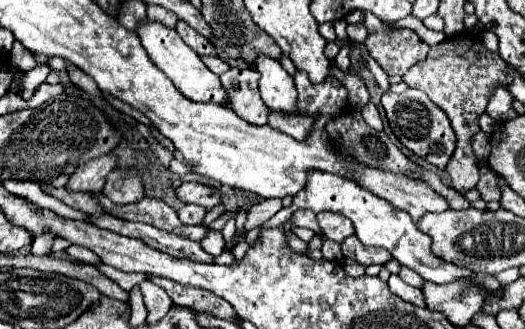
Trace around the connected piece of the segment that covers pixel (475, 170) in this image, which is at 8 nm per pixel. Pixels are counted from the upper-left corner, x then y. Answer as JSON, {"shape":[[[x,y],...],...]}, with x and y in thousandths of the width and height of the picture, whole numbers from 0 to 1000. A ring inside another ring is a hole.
{"shape":[[[878,97],[874,109],[851,109],[844,128],[821,140],[813,176],[798,195],[790,195],[771,231],[768,249],[779,267],[806,274],[859,365],[863,401],[870,413],[870,450],[851,498],[851,523],[859,535],[859,565],[870,584],[897,578],[909,565],[912,547],[912,505],[909,480],[897,450],[897,419],[916,395],[912,389],[912,353],[924,340],[928,310],[935,286],[962,261],[962,237],[970,219],[970,201],[947,158],[931,158],[916,109],[905,97]],[[878,103],[901,103],[901,109],[878,109]]]}

